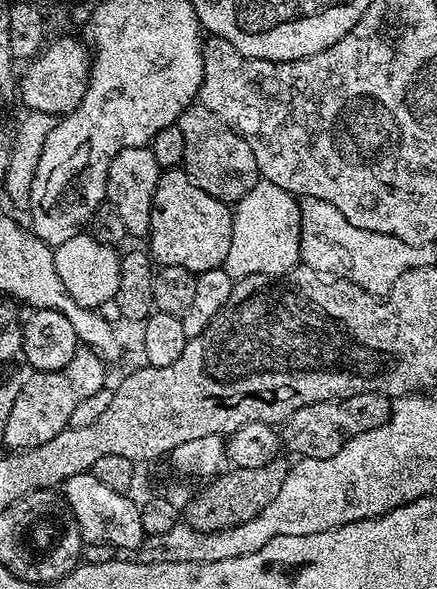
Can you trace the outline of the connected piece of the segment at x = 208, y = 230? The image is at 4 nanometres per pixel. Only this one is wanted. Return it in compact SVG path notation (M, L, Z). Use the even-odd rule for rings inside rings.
M183 167L161 171L154 190L152 215L147 217L146 224L147 247L157 265L186 266L186 270L197 274L223 267L233 241L231 207L206 194L188 177Z

